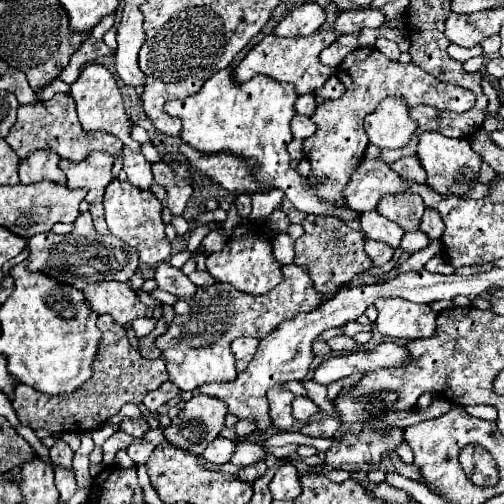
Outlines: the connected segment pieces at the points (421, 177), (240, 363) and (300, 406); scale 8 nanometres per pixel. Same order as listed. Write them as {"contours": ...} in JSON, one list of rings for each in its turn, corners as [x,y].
{"contours":[[[[416,154],[404,156],[404,158],[396,160],[396,162],[392,164],[392,170],[396,170],[396,172],[398,172],[402,178],[406,178],[406,180],[414,180],[414,182],[420,182],[420,184],[426,182],[426,172],[424,172],[424,168],[420,166],[420,160],[416,158]]],[[[236,338],[232,342],[232,352],[234,352],[234,358],[236,358],[236,370],[238,372],[246,370],[248,362],[254,358],[258,342],[260,342],[258,338]]],[[[294,396],[292,400],[292,414],[300,422],[308,422],[312,414],[320,412],[320,408],[308,396]]]]}

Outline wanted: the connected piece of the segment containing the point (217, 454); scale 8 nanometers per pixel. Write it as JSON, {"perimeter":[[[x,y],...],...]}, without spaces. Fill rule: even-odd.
{"perimeter":[[[218,436],[218,438],[214,438],[214,442],[210,442],[206,446],[206,450],[202,452],[202,456],[206,460],[214,462],[214,464],[226,464],[230,460],[234,448],[236,448],[236,440],[228,440],[228,438]]]}

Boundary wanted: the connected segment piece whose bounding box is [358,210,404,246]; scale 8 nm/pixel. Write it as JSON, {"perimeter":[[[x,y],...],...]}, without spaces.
{"perimeter":[[[376,210],[360,214],[358,220],[360,220],[362,232],[366,234],[366,238],[374,238],[374,240],[382,240],[392,246],[398,246],[404,236],[404,230],[396,222],[380,216]]]}

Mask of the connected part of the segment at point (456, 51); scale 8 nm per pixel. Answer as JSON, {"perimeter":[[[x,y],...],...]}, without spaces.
{"perimeter":[[[451,43],[450,46],[447,49],[447,52],[449,56],[457,61],[460,61],[461,63],[464,63],[466,60],[480,56],[483,53],[481,45],[476,45],[472,48],[463,48],[461,46],[458,46],[456,44]]]}

